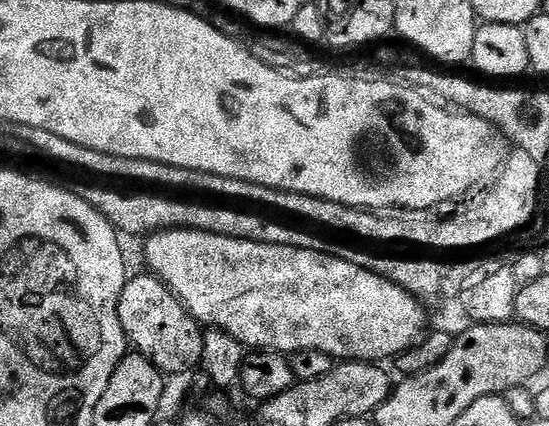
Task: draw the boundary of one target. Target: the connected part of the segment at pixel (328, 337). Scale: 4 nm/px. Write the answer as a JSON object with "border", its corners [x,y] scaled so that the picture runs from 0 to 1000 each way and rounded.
{"border":[[[293,538],[288,547],[275,547],[266,566],[266,622],[279,648],[297,660],[299,667],[332,704],[332,718],[361,751],[370,768],[399,772],[423,796],[430,796],[439,810],[446,810],[455,824],[490,824],[526,833],[539,824],[590,824],[590,833],[607,838],[617,850],[627,847],[670,847],[676,852],[703,852],[703,845],[721,843],[736,824],[743,824],[778,779],[776,735],[769,709],[736,683],[721,664],[714,664],[703,650],[685,646],[663,627],[648,627],[648,617],[627,617],[627,608],[612,608],[597,599],[583,599],[576,589],[554,589],[523,575],[483,575],[464,566],[444,561],[415,561],[408,552],[386,552],[379,542],[357,542],[355,538]]]}

